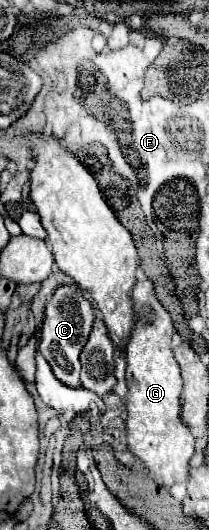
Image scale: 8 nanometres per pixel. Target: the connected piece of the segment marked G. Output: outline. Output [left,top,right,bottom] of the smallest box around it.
[125,279,193,485]

